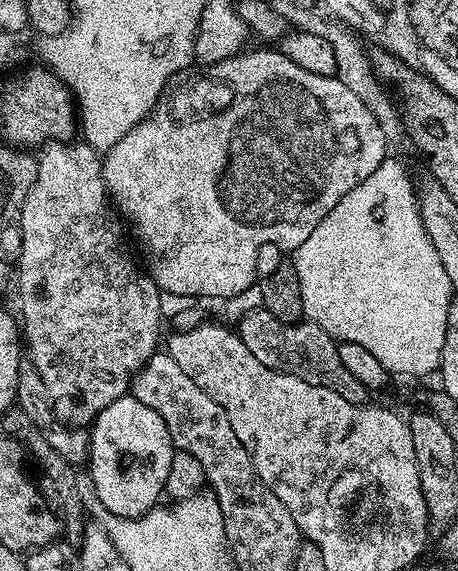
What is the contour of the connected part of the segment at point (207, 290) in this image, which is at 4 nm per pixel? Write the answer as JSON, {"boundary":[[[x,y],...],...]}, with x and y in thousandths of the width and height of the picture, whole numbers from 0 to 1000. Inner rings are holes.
{"boundary":[[[566,84],[574,86],[557,86],[550,93],[524,89],[483,110],[410,117],[384,128],[356,154],[345,180],[330,189],[330,200],[290,221],[247,259],[231,263],[223,277],[225,317],[234,324],[240,350],[282,394],[286,385],[286,394],[321,441],[319,469],[325,483],[358,515],[493,524],[559,497],[557,469],[566,464],[566,434],[572,429],[603,429],[627,440],[657,433],[657,426],[683,412],[683,398],[692,398],[692,391],[718,377],[723,361],[745,356],[747,345],[762,342],[762,335],[788,320],[788,313],[806,313],[806,306],[814,306],[814,299],[823,299],[823,292],[847,273],[849,252],[808,189],[788,173],[779,173],[736,133],[683,130],[640,110],[607,84]]]}

